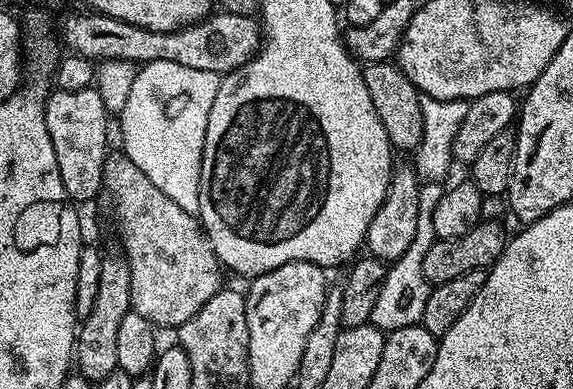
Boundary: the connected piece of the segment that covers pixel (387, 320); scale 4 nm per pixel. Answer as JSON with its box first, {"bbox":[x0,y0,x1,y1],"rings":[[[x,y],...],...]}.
{"bbox":[371,181,445,334],"rings":[[[425,181],[418,191],[418,232],[414,234],[414,243],[406,247],[397,261],[388,265],[388,274],[382,283],[382,291],[378,291],[378,303],[374,303],[371,324],[384,330],[385,334],[394,332],[398,327],[419,325],[424,320],[426,299],[430,299],[433,286],[428,284],[426,275],[422,275],[422,259],[426,259],[426,251],[438,240],[432,222],[434,207],[438,207],[438,199],[442,199],[445,186],[439,181]]]}

